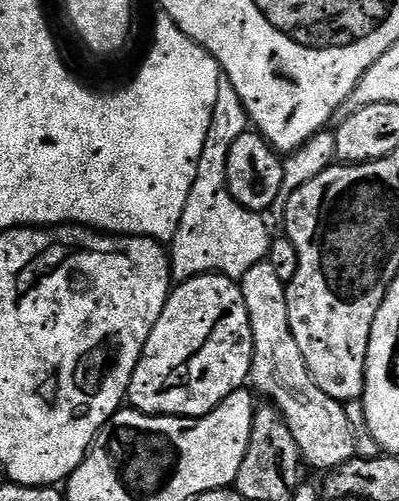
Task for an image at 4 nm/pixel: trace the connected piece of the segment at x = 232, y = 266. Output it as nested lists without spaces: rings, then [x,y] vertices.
[[[220,79],[217,86],[217,106],[213,106],[213,118],[209,122],[209,138],[205,138],[205,146],[201,149],[201,162],[197,162],[197,182],[193,182],[193,190],[189,190],[189,202],[185,202],[185,214],[181,214],[179,228],[175,231],[175,239],[170,241],[171,274],[176,281],[191,280],[194,276],[214,274],[228,276],[230,280],[242,281],[243,276],[253,266],[264,263],[268,259],[273,232],[267,229],[264,217],[253,210],[245,210],[229,194],[227,189],[227,159],[229,150],[233,150],[233,142],[241,138],[241,134],[249,131],[247,111],[243,99],[233,90],[233,82]]]

